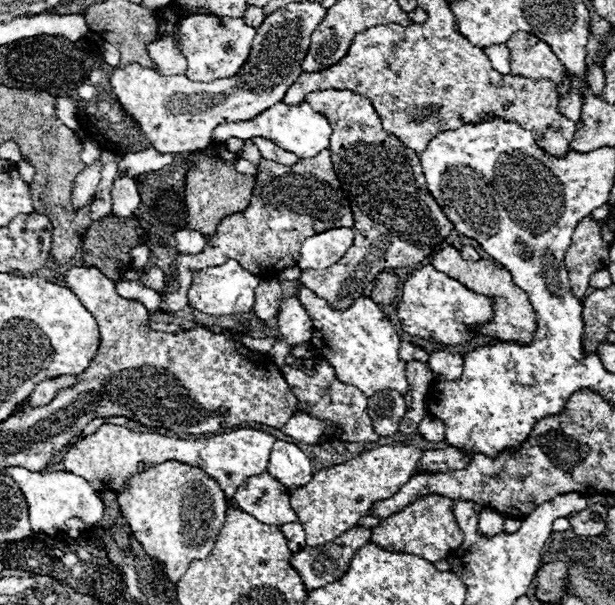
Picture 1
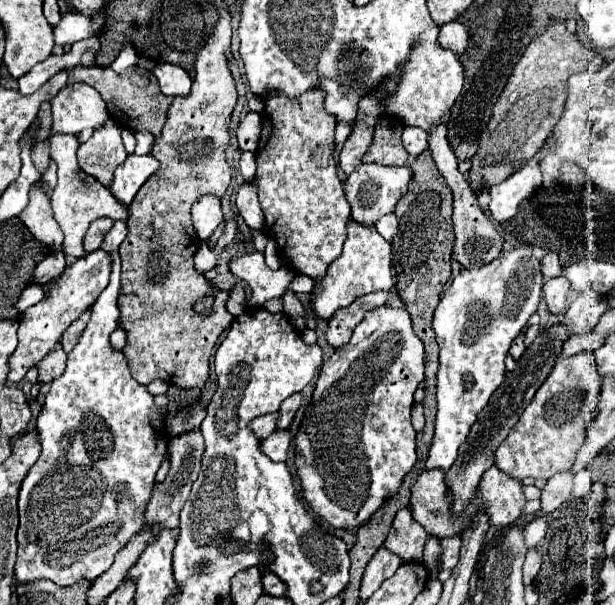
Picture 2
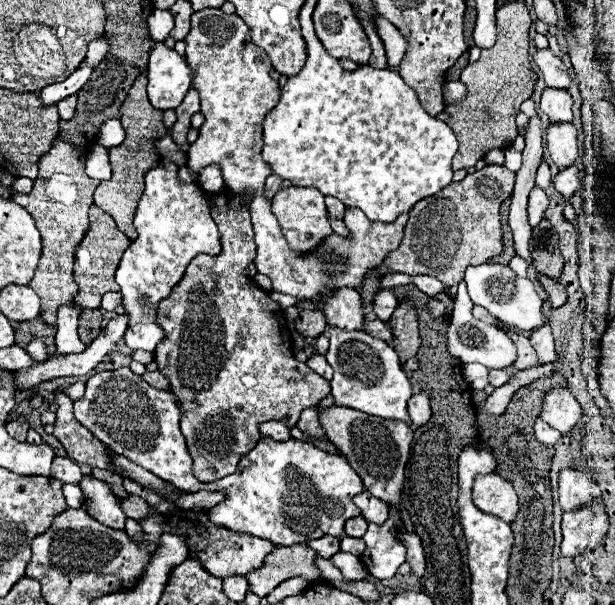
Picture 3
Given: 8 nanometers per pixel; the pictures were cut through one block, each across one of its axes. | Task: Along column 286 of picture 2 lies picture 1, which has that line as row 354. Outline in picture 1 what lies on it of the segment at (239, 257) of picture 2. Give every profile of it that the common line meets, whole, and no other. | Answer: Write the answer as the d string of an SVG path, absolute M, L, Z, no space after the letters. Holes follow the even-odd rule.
M290 296L282 302L278 312L278 330L282 334L280 342L268 352L268 356L278 364L278 368L282 368L284 358L290 354L290 346L312 340L312 320L298 296Z

